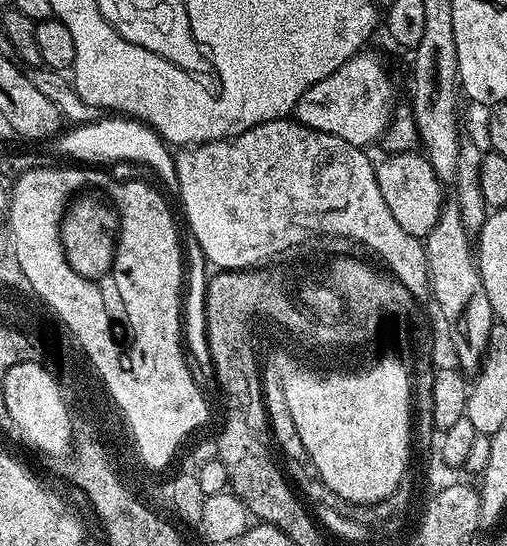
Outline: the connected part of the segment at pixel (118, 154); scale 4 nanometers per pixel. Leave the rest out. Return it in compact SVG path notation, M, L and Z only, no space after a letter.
M103 116L93 123L74 125L54 137L46 148L51 156L61 156L69 159L66 161L83 166L107 166L103 164L133 162L157 174L171 193L175 194L179 191L174 153L158 132L148 127L143 121L132 117Z

